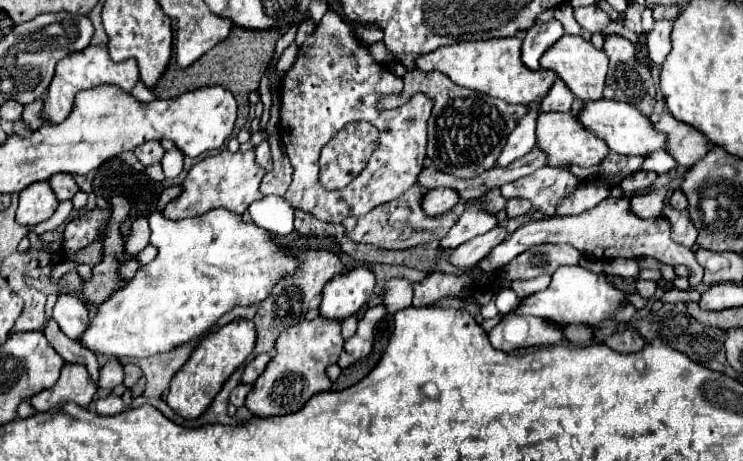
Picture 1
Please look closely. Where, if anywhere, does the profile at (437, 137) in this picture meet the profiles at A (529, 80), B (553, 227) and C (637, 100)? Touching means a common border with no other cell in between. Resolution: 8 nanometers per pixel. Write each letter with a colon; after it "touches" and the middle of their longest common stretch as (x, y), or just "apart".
A: touches (469, 88)
B: apart
C: apart

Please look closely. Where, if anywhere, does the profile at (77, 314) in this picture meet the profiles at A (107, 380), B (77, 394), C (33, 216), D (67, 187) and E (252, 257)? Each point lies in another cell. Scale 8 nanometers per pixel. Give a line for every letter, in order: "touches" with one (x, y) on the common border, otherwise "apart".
A: apart
B: apart
C: apart
D: apart
E: touches (86, 327)

